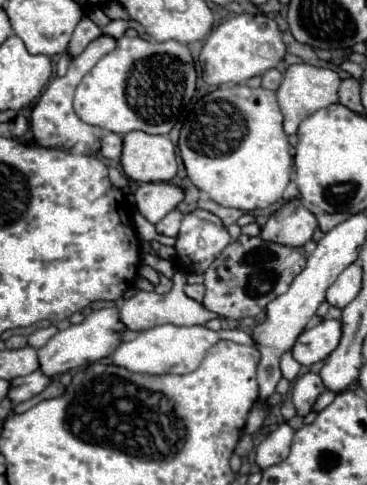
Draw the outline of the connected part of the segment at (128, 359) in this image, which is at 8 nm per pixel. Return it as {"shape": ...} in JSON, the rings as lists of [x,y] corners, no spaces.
{"shape":[[[162,324],[156,328],[150,328],[146,332],[140,332],[134,340],[122,342],[110,360],[114,360],[116,366],[128,368],[130,372],[142,372],[142,374],[166,374],[172,372],[176,366],[184,366],[190,372],[198,368],[204,354],[220,340],[232,340],[238,344],[254,344],[248,332],[242,330],[210,330],[206,326],[174,326],[174,324]]]}

